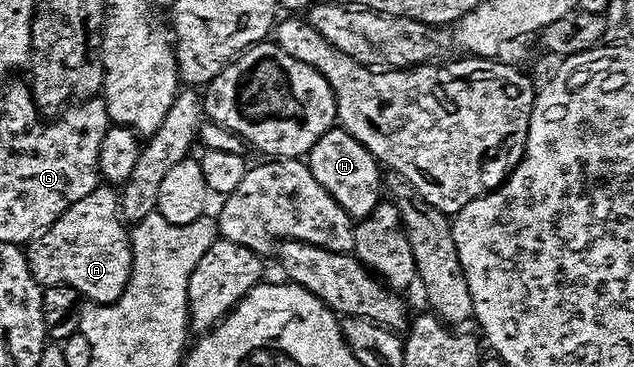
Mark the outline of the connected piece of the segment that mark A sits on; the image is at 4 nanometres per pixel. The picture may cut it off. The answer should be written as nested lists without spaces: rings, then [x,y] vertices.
[[[98,185],[82,201],[74,201],[52,224],[27,244],[28,271],[41,288],[70,285],[88,303],[112,303],[123,293],[132,269],[132,241],[129,228],[120,217],[118,195],[111,186]]]

